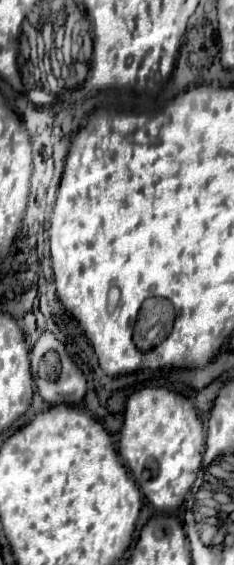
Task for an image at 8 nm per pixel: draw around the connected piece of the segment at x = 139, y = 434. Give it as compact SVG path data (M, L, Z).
M145 387L127 401L119 455L155 511L177 509L197 479L205 451L203 423L191 399L163 387Z

